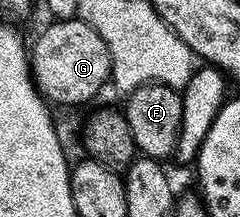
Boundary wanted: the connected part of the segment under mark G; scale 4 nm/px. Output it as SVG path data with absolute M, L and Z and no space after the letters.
M78 19L57 21L47 26L31 45L29 67L37 92L46 102L54 106L85 105L105 84L110 84L112 55L108 43L87 22Z

